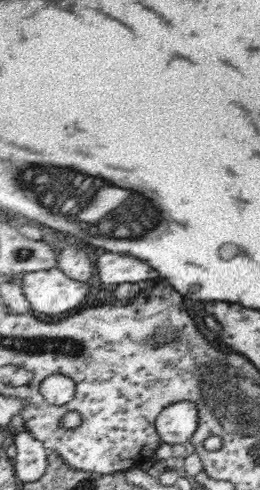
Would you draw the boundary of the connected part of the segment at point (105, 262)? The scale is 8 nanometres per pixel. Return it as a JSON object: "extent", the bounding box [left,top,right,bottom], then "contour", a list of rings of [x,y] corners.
{"extent":[96,253,159,285],"contour":[[[104,253],[96,263],[100,281],[104,285],[118,285],[118,283],[134,283],[136,281],[156,280],[159,273],[148,263],[140,261],[130,255],[116,255]]]}

